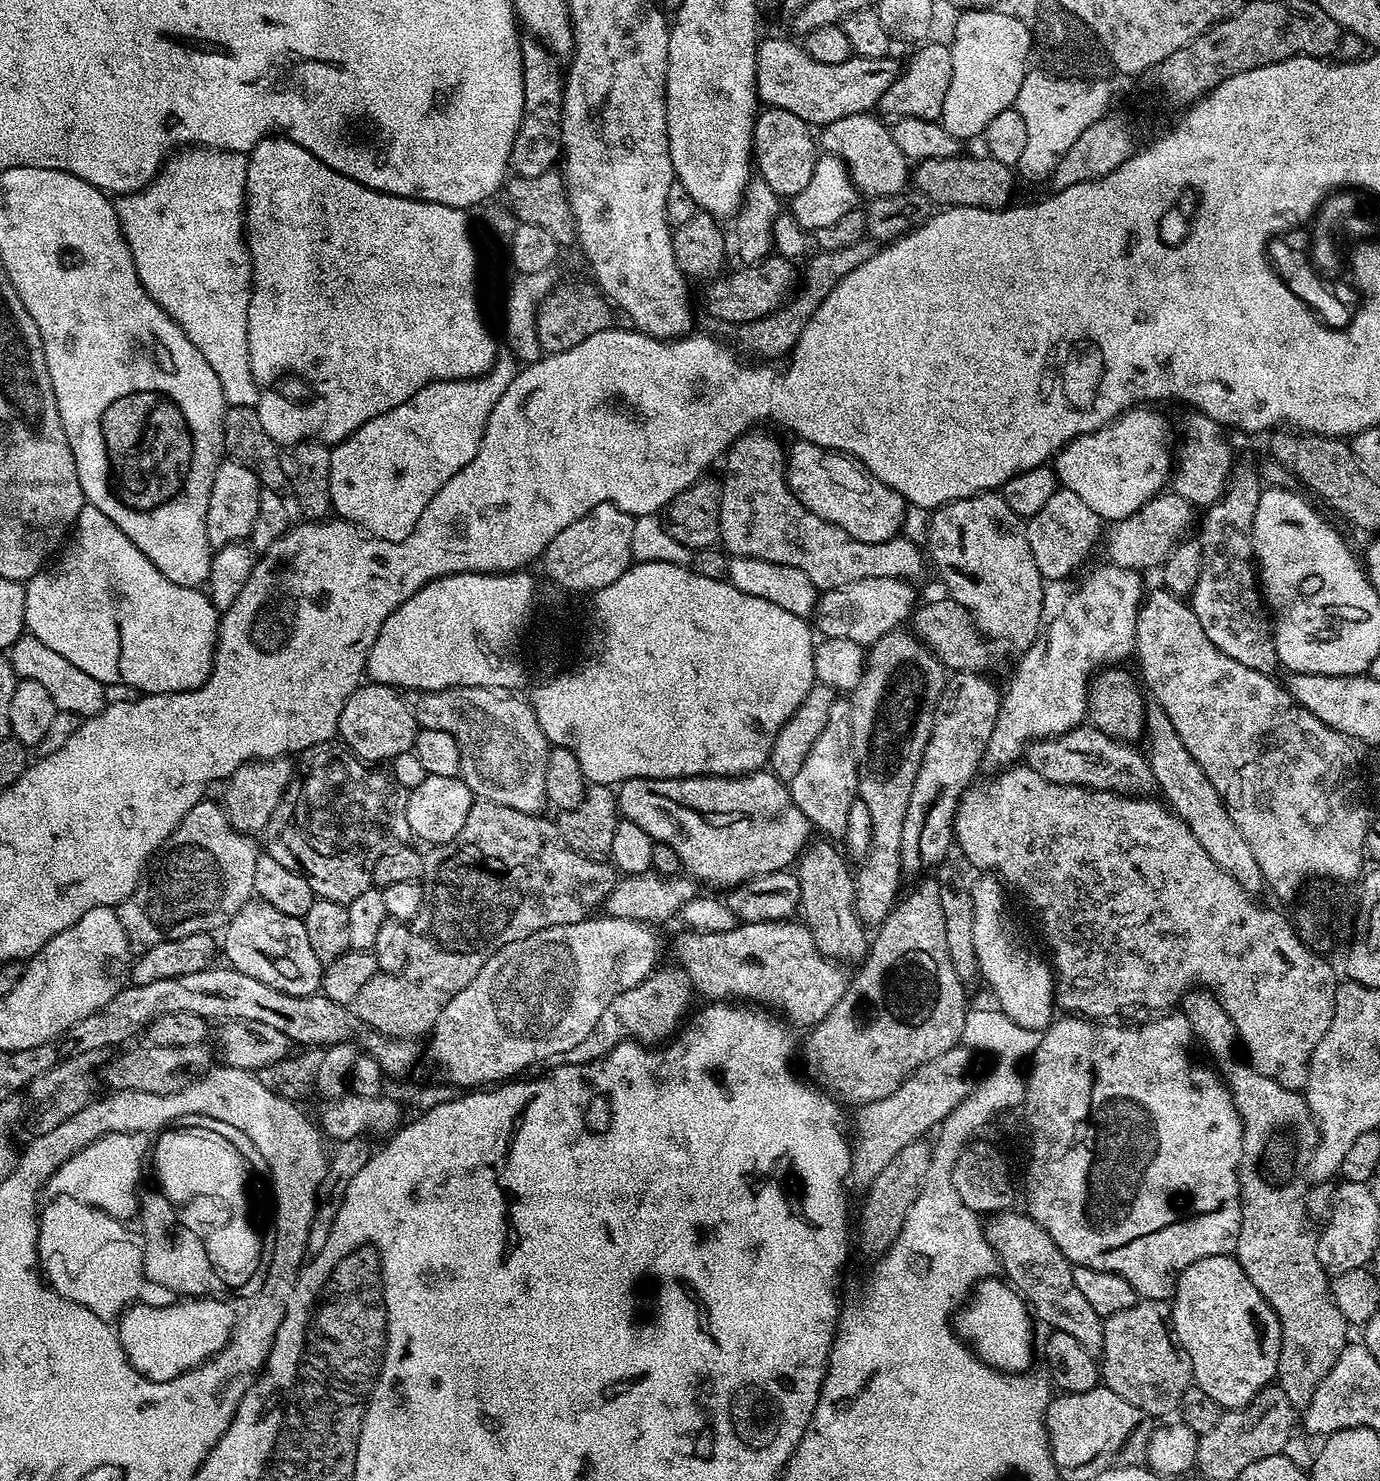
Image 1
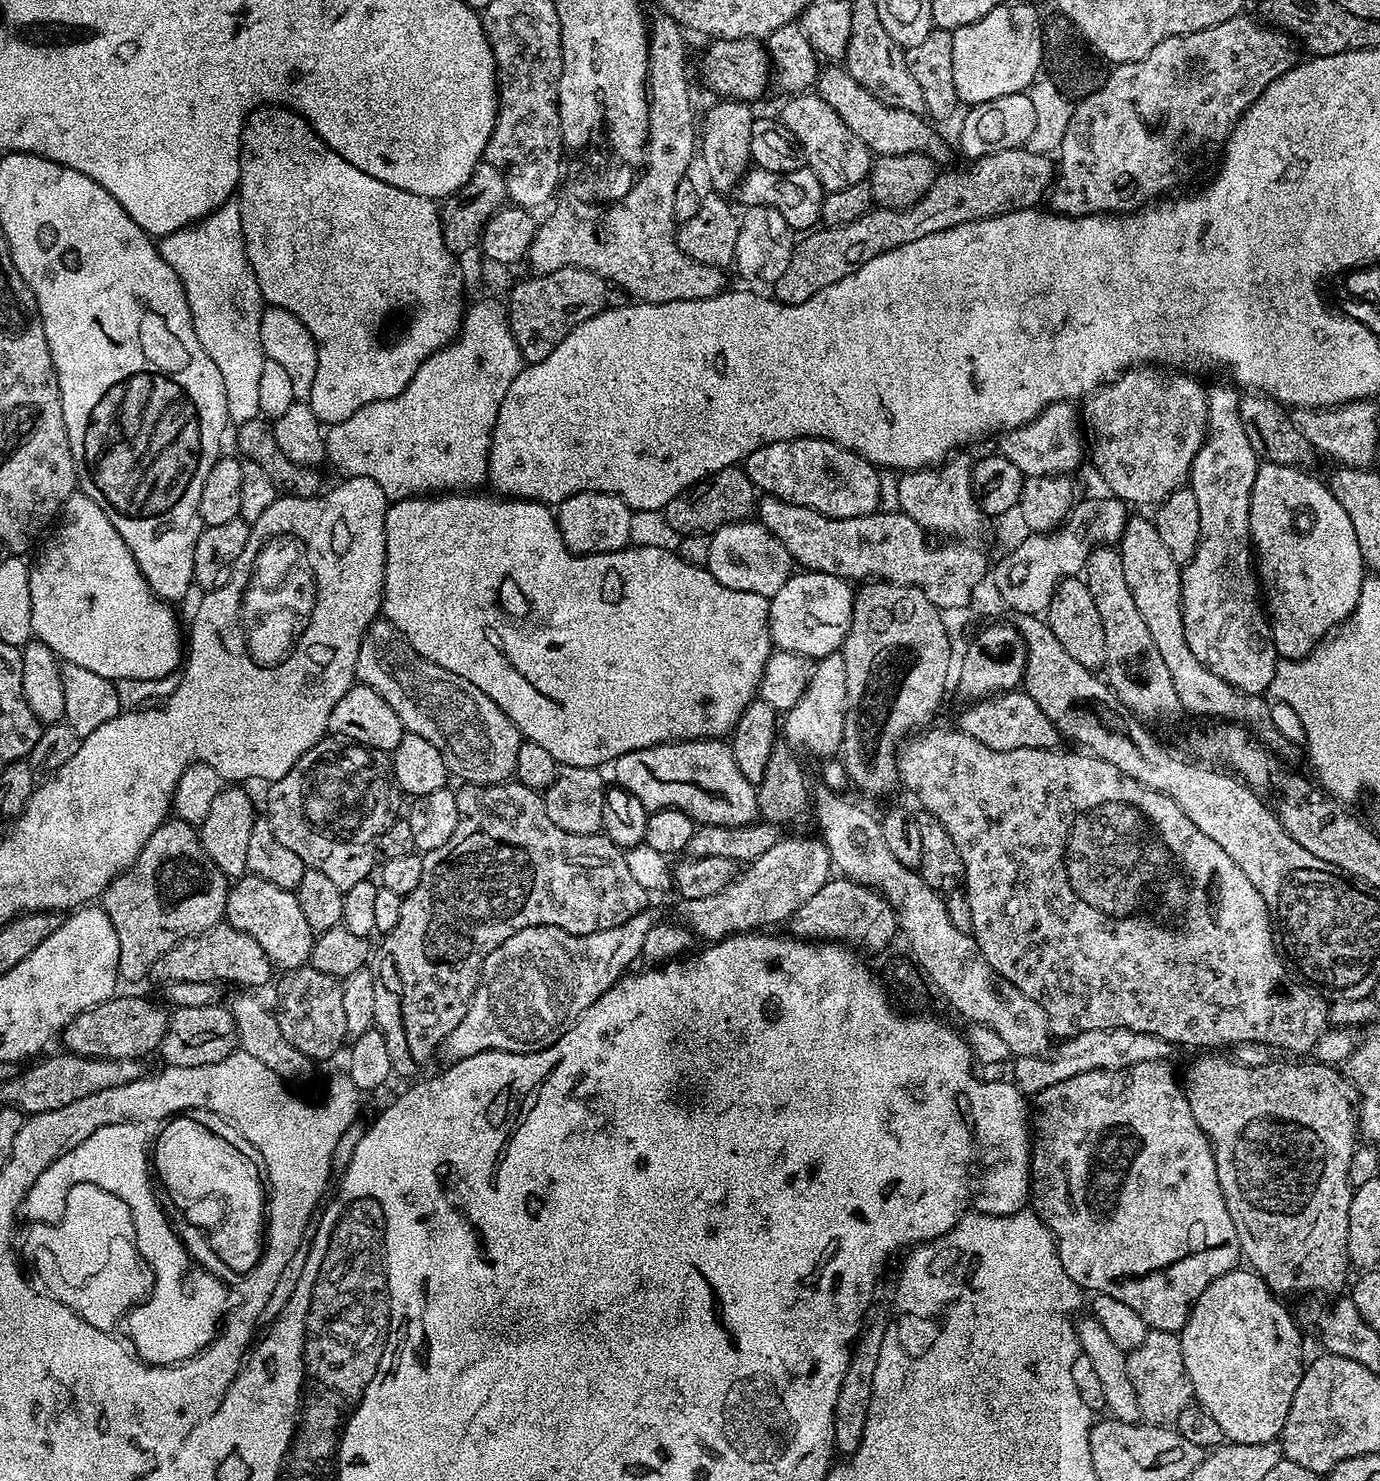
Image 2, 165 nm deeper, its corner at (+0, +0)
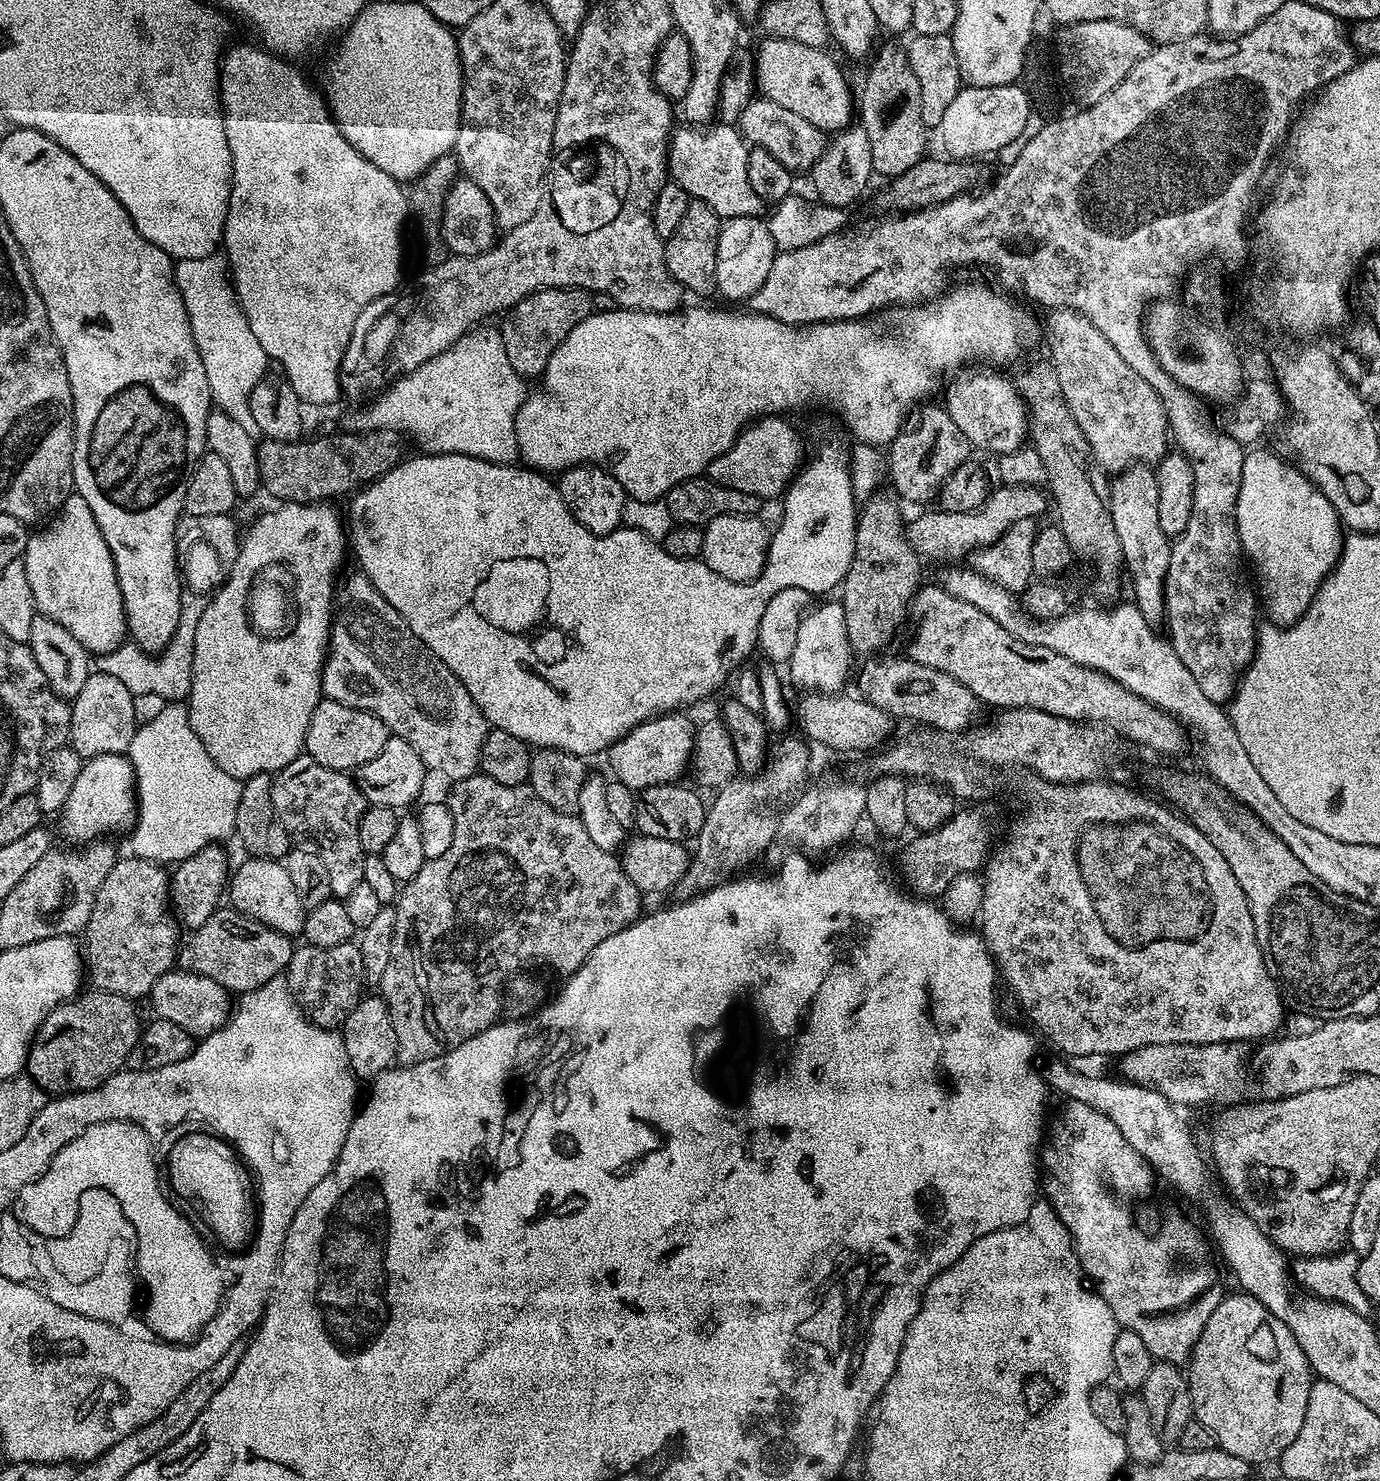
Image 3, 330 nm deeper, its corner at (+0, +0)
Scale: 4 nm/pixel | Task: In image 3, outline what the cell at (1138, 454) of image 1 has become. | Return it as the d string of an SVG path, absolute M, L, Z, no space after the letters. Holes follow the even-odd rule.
M994 370L968 371L957 371L947 381L942 392L943 407L948 409L950 418L954 418L958 430L966 434L973 449L981 448L984 452L996 452L997 457L1018 450L1028 436L1028 409L1024 399L1016 391L1015 383L1004 376L998 376Z

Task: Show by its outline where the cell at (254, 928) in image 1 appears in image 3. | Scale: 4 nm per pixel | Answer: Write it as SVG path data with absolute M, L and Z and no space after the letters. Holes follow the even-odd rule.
M244 858L237 868L235 865L226 892L230 897L231 907L243 912L245 916L283 932L286 936L296 938L303 933L306 909L281 861Z

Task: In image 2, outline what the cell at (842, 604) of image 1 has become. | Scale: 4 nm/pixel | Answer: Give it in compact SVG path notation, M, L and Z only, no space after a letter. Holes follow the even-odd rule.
M807 570L797 571L770 597L768 625L772 643L779 651L819 658L841 651L852 625L854 588L849 581L834 574Z

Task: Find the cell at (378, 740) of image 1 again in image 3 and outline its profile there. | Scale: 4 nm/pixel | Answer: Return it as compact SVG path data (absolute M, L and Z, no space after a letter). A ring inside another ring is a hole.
M324 698L314 710L314 714L310 714L310 726L304 739L304 752L322 766L330 766L339 772L348 772L370 762L370 758L375 758L382 751L382 746L386 746L389 735L388 727L374 714Z

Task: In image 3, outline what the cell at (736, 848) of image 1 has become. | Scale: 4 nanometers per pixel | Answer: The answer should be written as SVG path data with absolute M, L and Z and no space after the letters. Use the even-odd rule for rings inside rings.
M683 711L664 712L661 716L653 716L651 720L644 720L634 730L630 730L618 742L614 742L606 753L608 764L612 767L611 775L617 780L621 780L627 788L639 790L649 788L655 784L671 784L679 781L680 776L690 768L692 759L692 742L696 734L697 725L692 724L692 720Z

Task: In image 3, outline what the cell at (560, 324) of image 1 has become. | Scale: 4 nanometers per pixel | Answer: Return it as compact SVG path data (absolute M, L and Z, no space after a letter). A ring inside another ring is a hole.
M542 288L509 308L503 317L500 333L506 346L506 358L510 358L510 366L514 366L516 373L525 378L543 376L554 350L558 350L566 334L570 334L578 322L592 315L592 300L593 297L583 288Z

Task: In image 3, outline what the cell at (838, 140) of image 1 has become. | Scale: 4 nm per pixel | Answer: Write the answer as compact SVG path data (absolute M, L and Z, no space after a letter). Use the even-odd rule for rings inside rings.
M767 98L749 100L746 110L740 115L738 128L749 145L770 150L770 154L774 154L774 158L778 158L778 162L793 174L811 173L826 147L825 133L818 126L806 122L802 114L794 114L794 110L786 110L786 106L778 106L778 102Z

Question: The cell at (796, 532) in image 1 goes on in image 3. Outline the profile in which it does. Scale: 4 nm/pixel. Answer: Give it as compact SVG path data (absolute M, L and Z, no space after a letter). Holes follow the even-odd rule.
M1010 484L1007 486L993 487L989 491L986 502L977 512L963 512L954 514L953 512L924 512L916 521L909 523L906 528L908 543L912 549L921 557L929 556L932 560L948 560L944 562L960 562L978 548L985 548L992 544L1014 522L1027 520L1029 518L1040 518L1044 511L1049 511L1050 496L1043 487L1034 484Z

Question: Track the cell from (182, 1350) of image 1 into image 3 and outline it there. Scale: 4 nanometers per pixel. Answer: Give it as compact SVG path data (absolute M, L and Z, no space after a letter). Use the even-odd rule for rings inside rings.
M107 1120L101 1124L95 1124L87 1128L82 1134L78 1134L78 1138L74 1138L66 1146L62 1146L62 1150L58 1150L58 1154L50 1162L50 1166L37 1180L29 1180L28 1185L20 1190L20 1196L11 1206L20 1223L25 1224L30 1232L44 1236L48 1240L63 1240L65 1236L72 1233L72 1227L76 1224L76 1217L80 1210L80 1196L86 1194L86 1190L91 1188L101 1188L110 1194L114 1194L114 1198L118 1198L118 1202L122 1206L122 1210L126 1214L126 1218L130 1218L130 1226L134 1226L134 1234L136 1235L136 1271L139 1279L148 1287L148 1305L144 1308L144 1316L148 1319L148 1328L153 1337L159 1338L165 1342L188 1342L193 1339L204 1327L210 1322L210 1318L214 1318L214 1314L220 1308L220 1303L224 1300L226 1291L226 1279L224 1280L224 1272L220 1269L218 1261L212 1257L213 1249L206 1243L204 1237L198 1229L188 1221L179 1208L172 1205L171 1199L166 1195L166 1189L162 1183L162 1173L158 1167L158 1156L154 1151L154 1144L148 1141L149 1133L145 1131L139 1124L131 1124L129 1120Z

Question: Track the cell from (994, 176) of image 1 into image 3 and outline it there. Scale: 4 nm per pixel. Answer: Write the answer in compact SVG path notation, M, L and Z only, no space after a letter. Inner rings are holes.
M764 38L760 49L754 52L756 69L756 87L767 99L778 102L778 106L786 106L786 110L794 110L794 114L802 114L806 122L818 126L825 134L844 131L854 120L854 92L848 89L848 80L840 69L840 64L824 48L802 46L802 42Z

